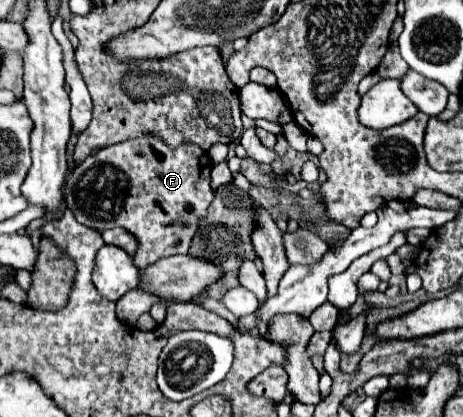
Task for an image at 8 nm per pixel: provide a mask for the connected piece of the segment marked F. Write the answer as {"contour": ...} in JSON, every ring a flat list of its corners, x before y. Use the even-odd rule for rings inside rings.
{"contour":[[145,134,141,138,105,146,99,152,85,158,73,170,73,174,67,176,67,182,63,186,65,202,73,210,75,218,85,226,97,230,125,226,125,230,135,234,139,240,139,250,137,254,133,254,133,262,139,268,157,262,159,258,165,256,187,254,191,238,195,236,195,230,199,226,199,218,203,216,203,210,207,210,207,206,213,200,213,188,209,178,211,166,213,162,207,156,207,152,191,142,183,142,173,148,161,136]]}

